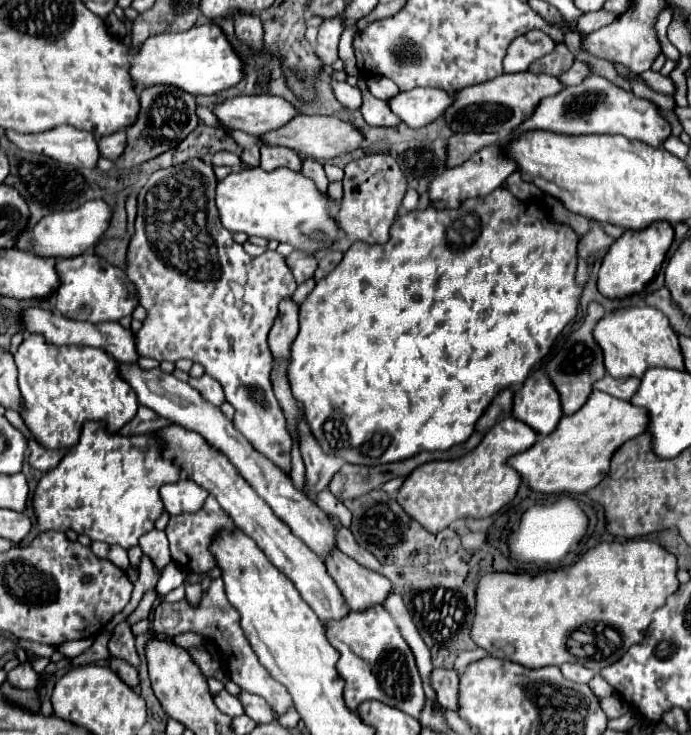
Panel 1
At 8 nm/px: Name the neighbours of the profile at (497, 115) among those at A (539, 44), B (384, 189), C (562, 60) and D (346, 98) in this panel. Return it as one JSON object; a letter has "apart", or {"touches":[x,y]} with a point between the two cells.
{"A":{"touches":[515,72]},"B":"apart","C":{"touches":[543,72]},"D":"apart"}

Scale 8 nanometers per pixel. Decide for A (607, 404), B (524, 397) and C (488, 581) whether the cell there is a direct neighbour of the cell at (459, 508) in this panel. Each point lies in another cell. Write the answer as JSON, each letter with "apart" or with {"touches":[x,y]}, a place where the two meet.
{"A":{"touches":[516,454]},"B":{"touches":[527,424]},"C":"apart"}

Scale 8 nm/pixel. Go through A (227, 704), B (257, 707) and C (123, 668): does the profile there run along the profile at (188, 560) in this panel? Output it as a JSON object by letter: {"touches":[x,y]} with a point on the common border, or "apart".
{"A":"apart","B":"apart","C":"apart"}

